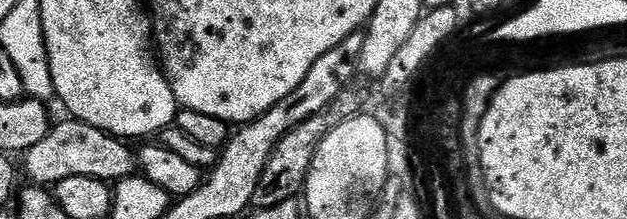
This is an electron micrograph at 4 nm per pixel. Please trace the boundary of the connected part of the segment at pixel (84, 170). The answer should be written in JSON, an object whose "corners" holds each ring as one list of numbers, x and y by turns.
{"corners":[[69,117,66,120,58,127,57,124,50,126,47,137,43,137,43,141,39,141,39,145,30,151,24,152,25,175,30,184,49,189,67,177,95,177,113,185,118,179,138,174,138,156,126,140,81,123,78,119]]}

